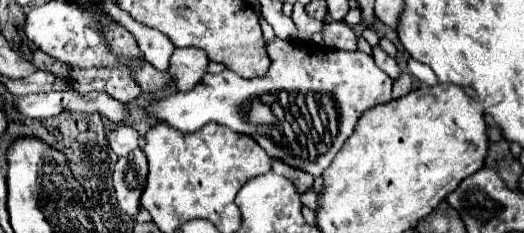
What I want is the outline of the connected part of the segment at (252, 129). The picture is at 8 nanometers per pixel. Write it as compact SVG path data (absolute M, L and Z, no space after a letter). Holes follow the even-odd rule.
M274 37L266 43L266 53L272 61L264 77L244 79L232 71L204 75L192 91L164 97L146 107L146 111L184 133L198 131L206 123L216 121L236 133L254 137L270 157L318 177L352 135L358 117L366 109L392 99L394 81L362 51L336 51L314 43L308 45L308 41L296 43ZM268 93L280 95L280 103L284 103L282 119L272 113L268 103L260 101Z

